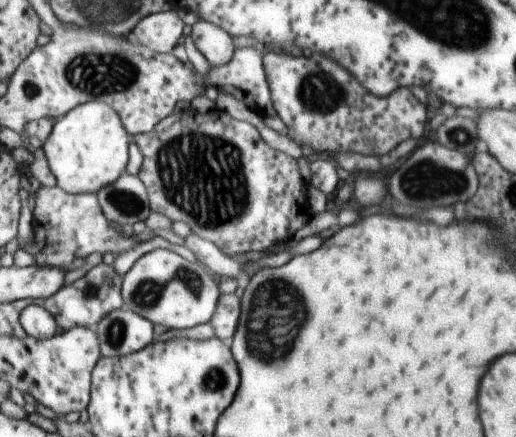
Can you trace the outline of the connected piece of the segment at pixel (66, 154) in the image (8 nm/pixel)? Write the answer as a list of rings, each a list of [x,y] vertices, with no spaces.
[[[90,102],[77,106],[54,121],[42,150],[57,185],[63,190],[69,194],[98,194],[99,190],[115,184],[126,173],[132,138],[113,106]]]

